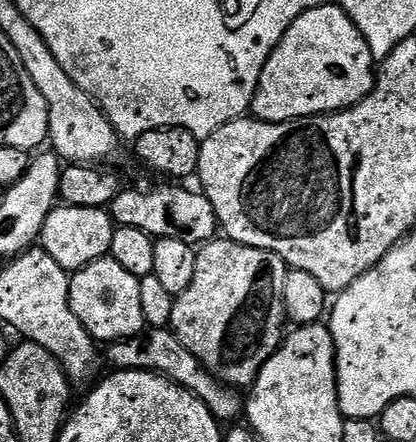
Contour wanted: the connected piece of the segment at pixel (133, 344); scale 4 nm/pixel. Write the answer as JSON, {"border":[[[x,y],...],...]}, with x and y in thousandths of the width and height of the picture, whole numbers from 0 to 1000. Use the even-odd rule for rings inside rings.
{"border":[[[411,742],[358,744],[346,751],[308,762],[298,771],[272,771],[257,783],[260,817],[269,824],[272,837],[320,835],[322,839],[346,839],[351,844],[380,844],[387,853],[435,871],[442,880],[454,880],[466,896],[495,921],[519,950],[531,957],[567,957],[589,941],[591,898],[584,887],[565,871],[541,871],[481,819],[454,790],[440,781]],[[579,889],[579,891],[577,891]]]}

